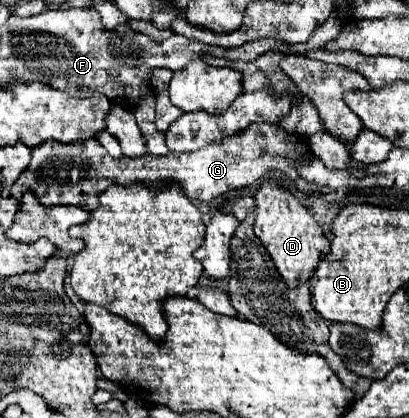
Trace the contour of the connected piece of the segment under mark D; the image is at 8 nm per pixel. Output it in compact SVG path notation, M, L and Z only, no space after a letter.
M265 182L255 194L255 224L253 230L257 238L267 248L271 260L275 262L277 272L289 288L297 288L309 282L329 250L329 240L323 234L321 226L315 222L313 214L299 204L299 200L277 182Z

